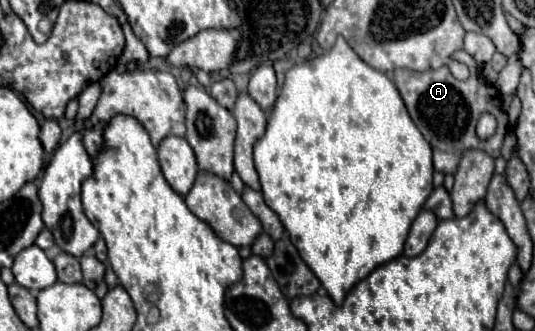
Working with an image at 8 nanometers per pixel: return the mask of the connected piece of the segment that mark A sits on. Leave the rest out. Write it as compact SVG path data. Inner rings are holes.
M456 51L454 59L468 65L470 77L466 81L458 81L448 67L440 67L436 71L424 71L424 73L416 73L410 69L394 71L394 85L400 91L412 121L416 123L424 139L432 145L434 169L450 175L456 173L458 161L462 159L462 153L466 153L466 149L482 149L496 159L500 155L500 145L504 141L504 133L508 127L508 115L502 111L500 93L490 83L480 81L478 63L474 61L474 57L468 55L466 51ZM482 113L492 113L498 119L498 131L488 141L480 141L474 131L476 121Z

